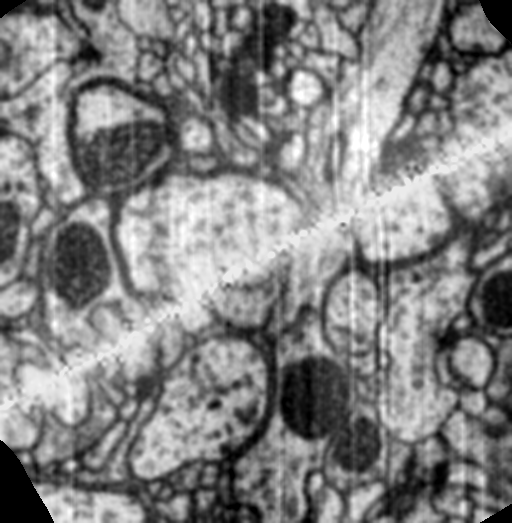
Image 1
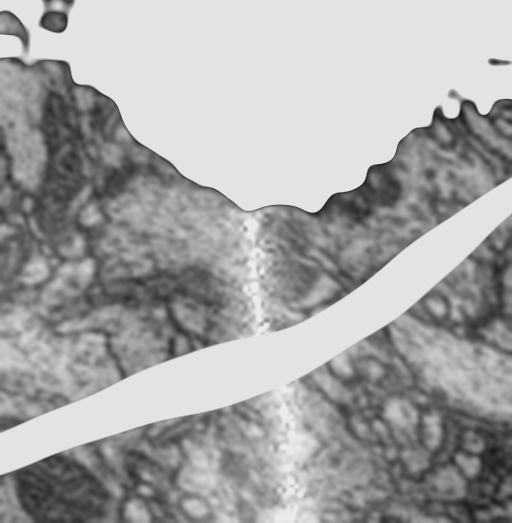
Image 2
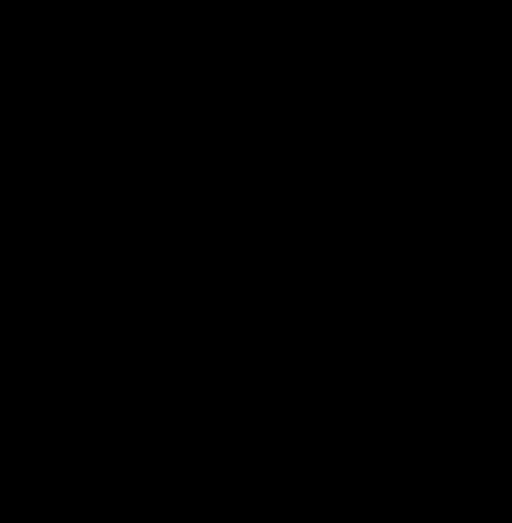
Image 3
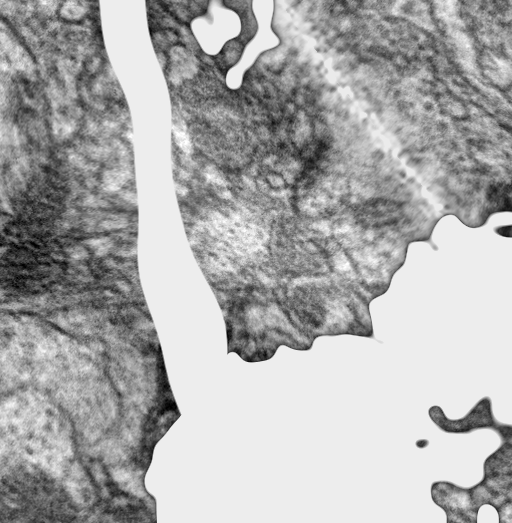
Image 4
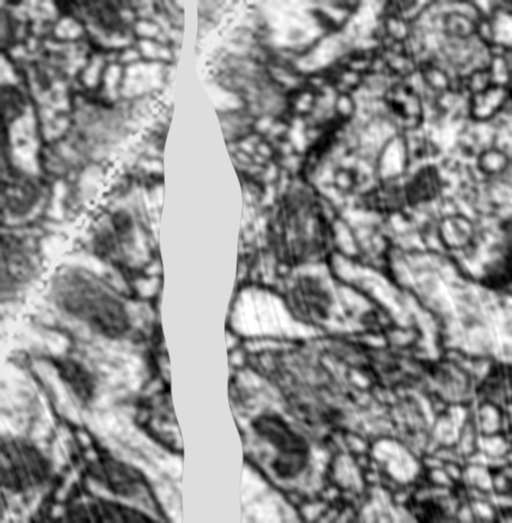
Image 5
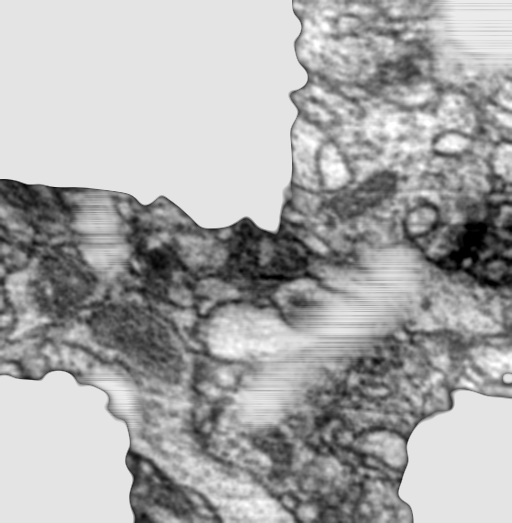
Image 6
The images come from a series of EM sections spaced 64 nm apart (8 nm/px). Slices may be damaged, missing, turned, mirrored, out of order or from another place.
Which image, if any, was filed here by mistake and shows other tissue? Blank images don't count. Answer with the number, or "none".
1

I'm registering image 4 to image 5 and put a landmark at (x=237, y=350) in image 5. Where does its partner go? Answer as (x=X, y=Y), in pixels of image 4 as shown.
(x=243, y=350)

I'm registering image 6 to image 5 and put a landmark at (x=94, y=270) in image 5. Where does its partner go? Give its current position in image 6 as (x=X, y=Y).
(x=138, y=306)

